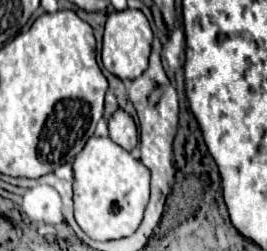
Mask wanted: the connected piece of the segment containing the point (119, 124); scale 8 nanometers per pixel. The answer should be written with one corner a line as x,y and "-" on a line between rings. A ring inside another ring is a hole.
118,108
110,122
108,122
108,128
110,128
110,138
122,146
124,150
132,150
136,144
138,144
138,130
136,130
136,124
132,120
132,116
128,112
124,112
122,108

